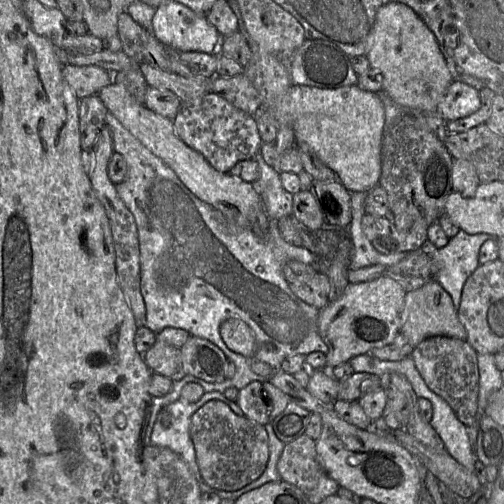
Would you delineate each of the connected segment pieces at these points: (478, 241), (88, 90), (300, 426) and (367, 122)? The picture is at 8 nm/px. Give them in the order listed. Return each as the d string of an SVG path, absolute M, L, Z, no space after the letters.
M460 230L449 239L446 246L439 248L430 256L436 265L436 280L449 293L456 309L460 305L465 281L480 265L478 261L480 247L488 239L496 238L485 233L469 235Z
M65 65L62 75L79 100L97 95L101 89L114 82L113 73L95 65Z
M289 401L286 408L270 420L275 436L284 444L304 434L311 412Z
M293 84L273 105L268 106L263 110L269 111L277 120L279 125L291 125L295 135L295 147L299 150L308 150L314 153L323 164L335 173L336 179L339 180L349 192L368 192L370 189L378 185L381 175L381 144L385 126L385 111L383 103L376 93L364 91L357 85L345 86L336 89L322 89Z

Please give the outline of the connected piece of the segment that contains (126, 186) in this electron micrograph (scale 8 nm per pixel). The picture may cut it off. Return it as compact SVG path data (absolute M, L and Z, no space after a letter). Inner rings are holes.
M109 112L105 125L112 131L114 152L121 154L127 163L127 175L122 182L115 185L115 188L119 198L132 213L138 231L140 288L146 307L145 326L155 333L166 327L180 328L191 336L207 339L220 348L226 358L230 358L235 365L235 374L231 379L225 379L220 383L207 383L202 379L185 375L183 379L173 381L170 392L165 396L152 398L146 428L147 438L151 436L160 410L179 399L181 389L186 383L197 383L205 392L223 393L230 387L240 390L252 381L261 383L269 381L281 371L281 363L286 356L294 354L306 356L317 351L326 354L328 347L318 330L320 310L299 299L291 291L283 274L283 266L288 260L312 264L319 257L304 247L283 240L278 230L278 219L269 219L268 230L263 236L250 228L238 227L220 210L193 194L169 166L146 148ZM229 318L238 318L252 329L256 340L253 356L244 357L225 345L219 327ZM266 344L273 344L273 350L267 349Z

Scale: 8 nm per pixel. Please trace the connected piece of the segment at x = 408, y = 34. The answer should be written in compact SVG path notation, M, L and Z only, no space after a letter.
M391 2L378 9L366 58L371 68L381 72L383 92L405 110L435 113L449 85L458 81L453 79L434 34L410 7L401 3Z

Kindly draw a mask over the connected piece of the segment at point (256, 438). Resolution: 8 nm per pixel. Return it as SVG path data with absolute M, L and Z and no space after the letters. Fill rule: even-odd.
M210 400L193 413L189 435L200 475L211 488L221 491L239 490L259 478L266 468L269 448L265 428L237 416L221 401Z

